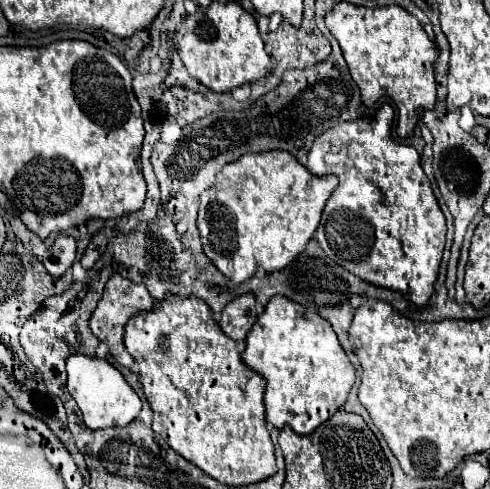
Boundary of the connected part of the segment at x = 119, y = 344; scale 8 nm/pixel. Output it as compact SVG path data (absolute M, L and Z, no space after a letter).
M112 274L110 280L106 282L106 288L104 288L104 294L90 318L90 330L92 334L100 340L100 342L106 342L108 344L108 350L110 354L116 358L118 364L126 366L126 368L132 368L134 366L134 360L132 356L128 354L126 346L124 346L124 326L126 322L130 320L132 314L140 312L140 310L152 310L154 308L154 300L152 296L148 294L146 286L144 284L136 284L136 282L130 282L126 278L122 278L120 274Z

